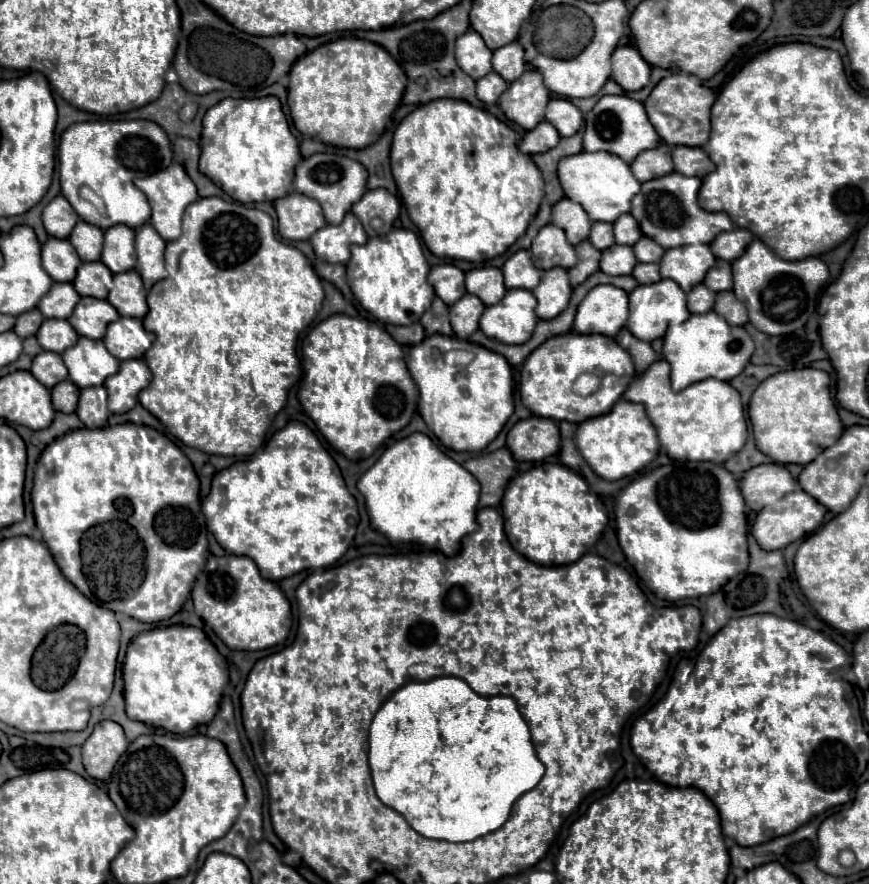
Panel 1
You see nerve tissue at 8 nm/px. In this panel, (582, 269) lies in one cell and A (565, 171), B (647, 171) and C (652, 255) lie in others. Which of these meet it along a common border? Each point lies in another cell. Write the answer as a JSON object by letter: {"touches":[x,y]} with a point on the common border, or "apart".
{"A":"apart","B":"apart","C":"apart"}

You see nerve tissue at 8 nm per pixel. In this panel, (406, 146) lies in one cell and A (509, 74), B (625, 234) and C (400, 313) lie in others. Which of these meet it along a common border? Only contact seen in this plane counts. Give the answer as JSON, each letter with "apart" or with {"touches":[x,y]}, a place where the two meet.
{"A":"apart","B":"apart","C":{"touches":[420,239]}}

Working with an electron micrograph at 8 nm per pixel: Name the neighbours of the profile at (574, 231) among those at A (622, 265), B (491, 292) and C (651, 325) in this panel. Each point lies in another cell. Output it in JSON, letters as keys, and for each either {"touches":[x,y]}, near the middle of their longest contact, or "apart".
{"A":"apart","B":"apart","C":"apart"}

